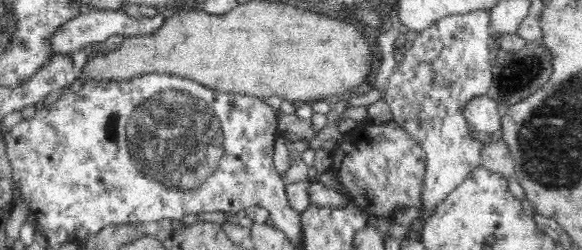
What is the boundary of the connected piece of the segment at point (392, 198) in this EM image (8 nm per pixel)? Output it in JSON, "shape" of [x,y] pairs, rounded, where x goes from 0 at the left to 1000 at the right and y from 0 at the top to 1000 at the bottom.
{"shape":[[[625,476],[569,604],[572,648],[564,688],[600,812],[637,864],[668,872],[689,832],[723,832],[727,720],[732,688],[732,608],[682,484],[644,496]]]}

